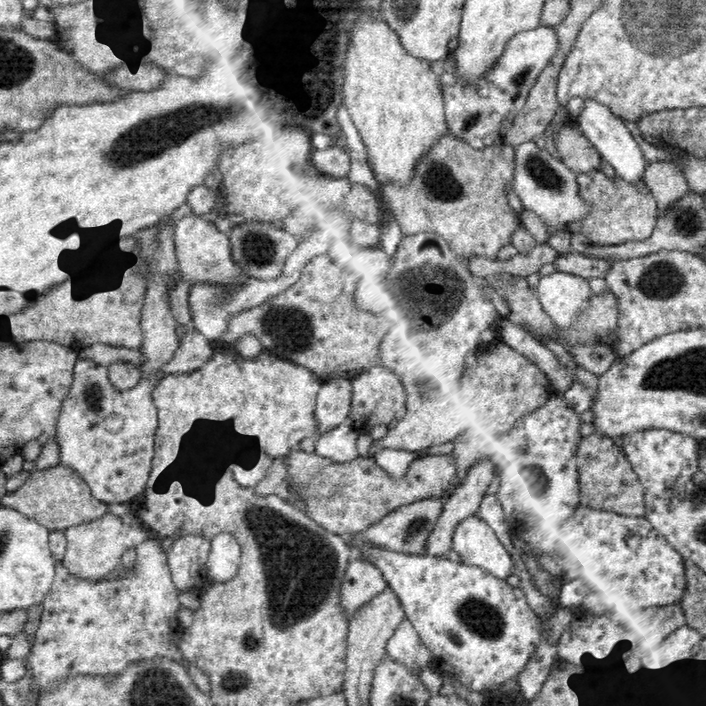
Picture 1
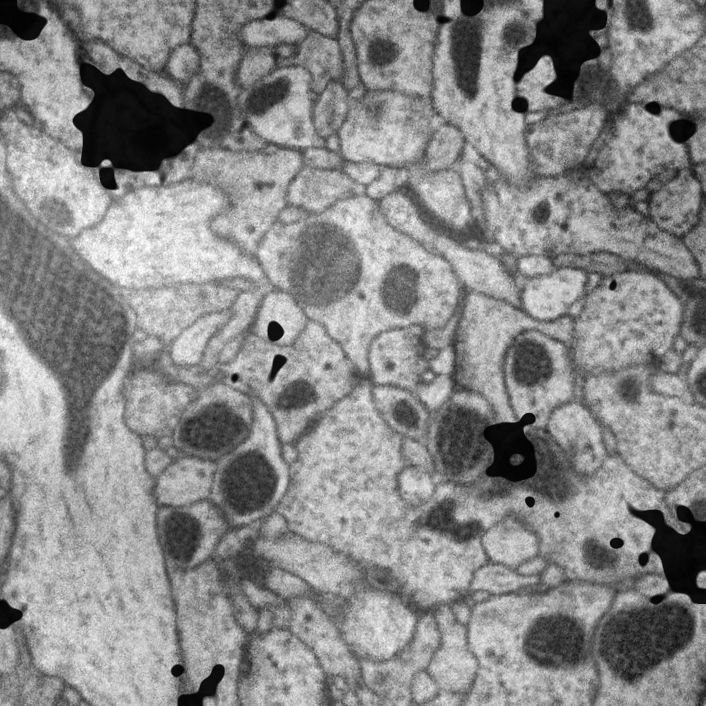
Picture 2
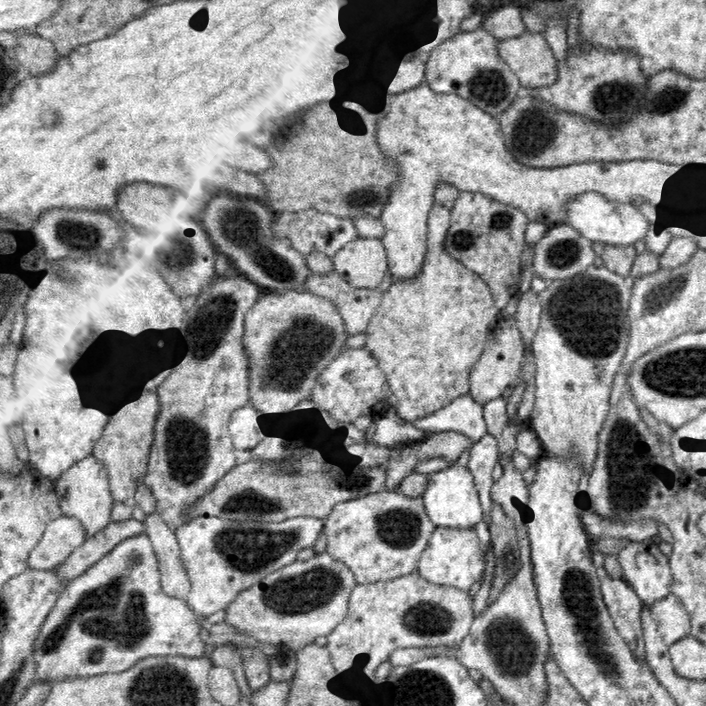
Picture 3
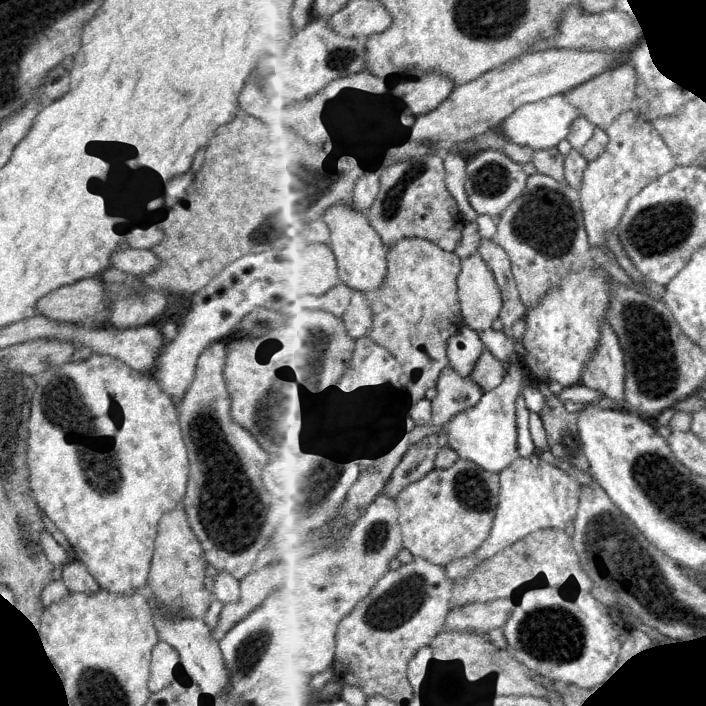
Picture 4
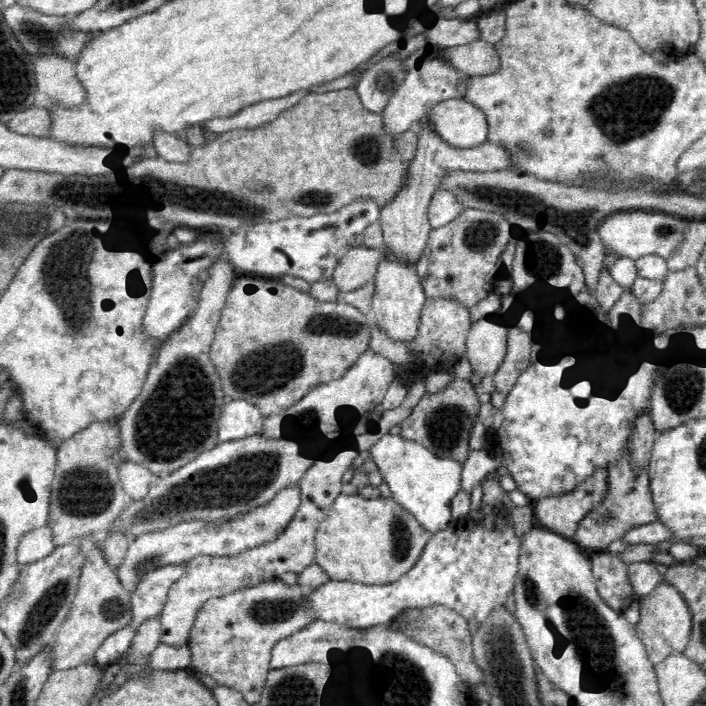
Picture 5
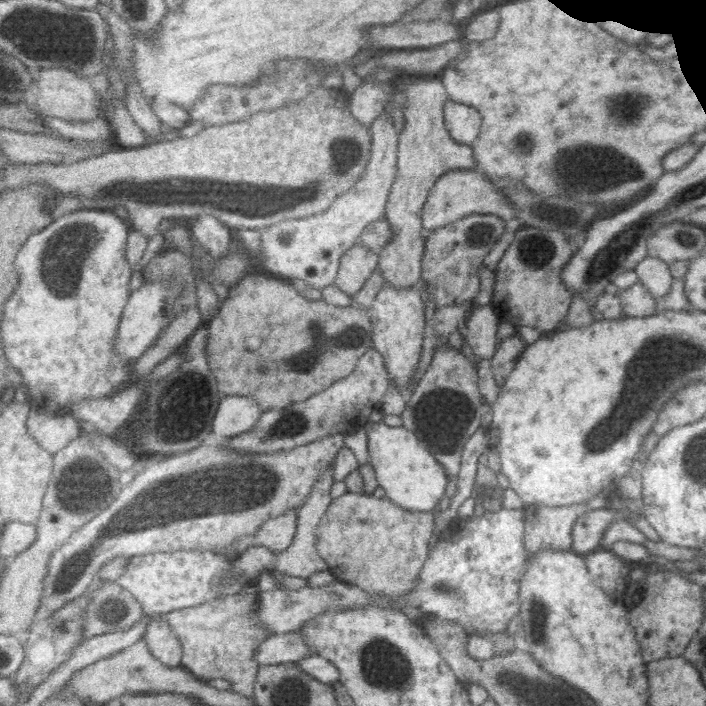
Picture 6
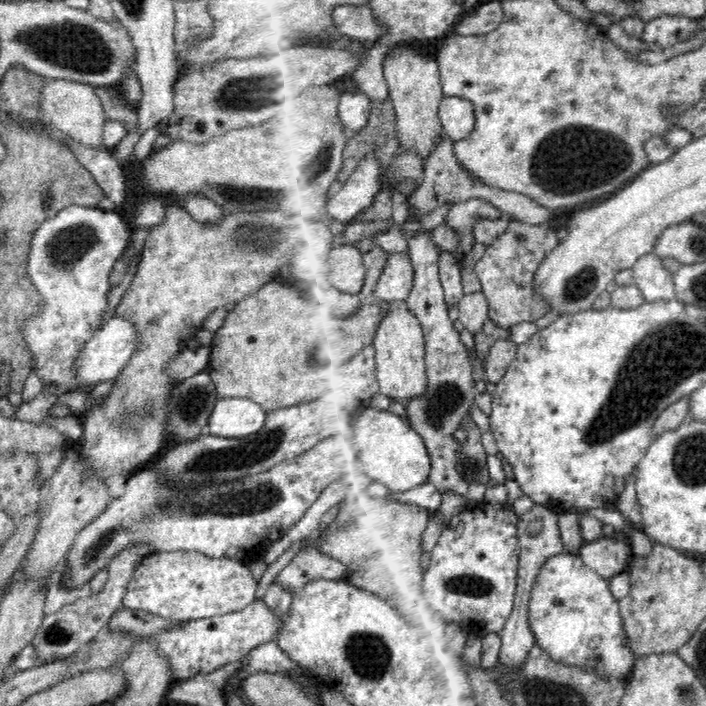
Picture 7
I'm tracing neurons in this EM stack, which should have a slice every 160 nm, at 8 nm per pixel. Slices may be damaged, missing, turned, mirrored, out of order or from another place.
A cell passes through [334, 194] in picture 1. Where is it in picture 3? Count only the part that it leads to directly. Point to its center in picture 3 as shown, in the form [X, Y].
[250, 158]

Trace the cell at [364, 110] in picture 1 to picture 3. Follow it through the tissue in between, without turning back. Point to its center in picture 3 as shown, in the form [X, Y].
[430, 138]

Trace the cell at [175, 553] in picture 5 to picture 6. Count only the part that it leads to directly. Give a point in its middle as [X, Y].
[277, 534]

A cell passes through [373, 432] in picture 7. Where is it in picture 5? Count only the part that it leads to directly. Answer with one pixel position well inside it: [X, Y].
[423, 483]

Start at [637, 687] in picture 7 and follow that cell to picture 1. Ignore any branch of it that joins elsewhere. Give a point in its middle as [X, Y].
[680, 648]

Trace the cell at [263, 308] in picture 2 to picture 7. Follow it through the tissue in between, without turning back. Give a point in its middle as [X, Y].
[349, 274]

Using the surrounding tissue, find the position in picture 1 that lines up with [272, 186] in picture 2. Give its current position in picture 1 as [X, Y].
[486, 220]

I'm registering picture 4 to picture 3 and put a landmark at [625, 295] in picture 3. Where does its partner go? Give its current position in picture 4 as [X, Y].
[571, 185]

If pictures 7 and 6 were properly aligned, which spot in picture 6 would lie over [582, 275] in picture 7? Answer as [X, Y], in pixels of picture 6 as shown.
[584, 281]

